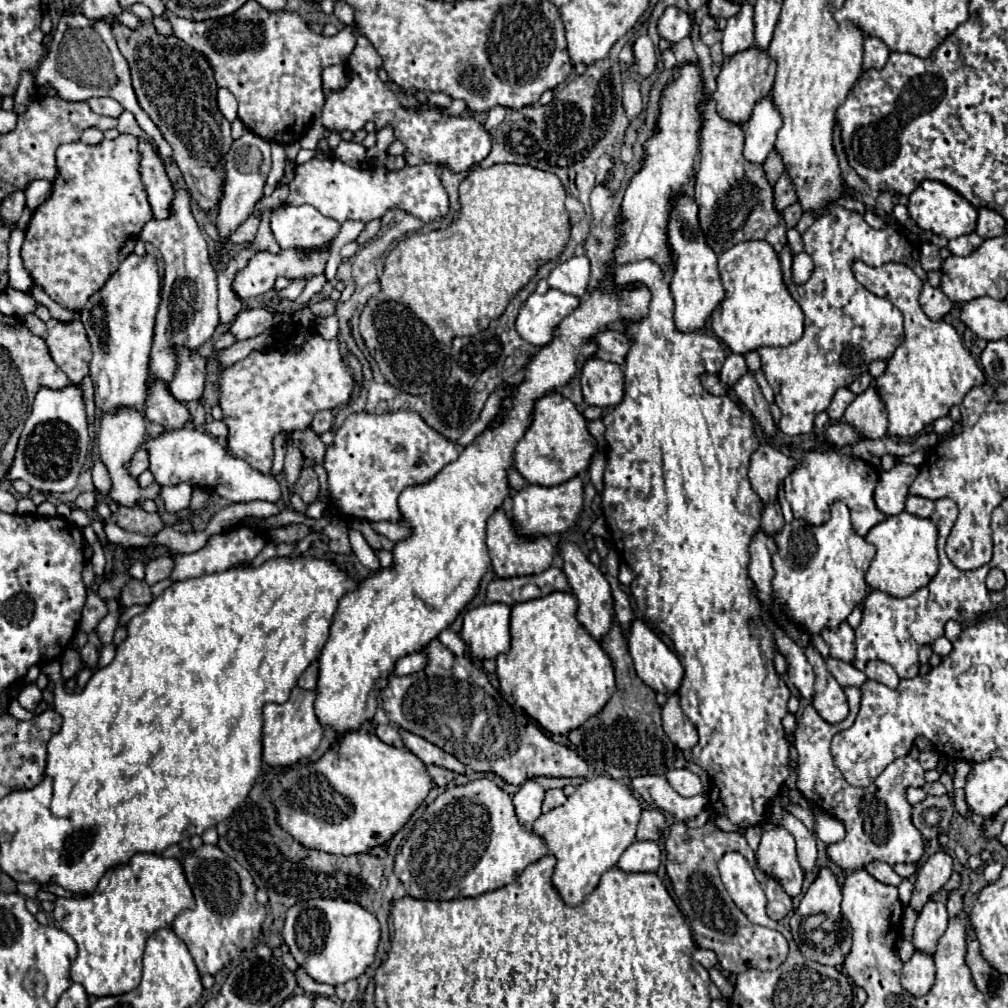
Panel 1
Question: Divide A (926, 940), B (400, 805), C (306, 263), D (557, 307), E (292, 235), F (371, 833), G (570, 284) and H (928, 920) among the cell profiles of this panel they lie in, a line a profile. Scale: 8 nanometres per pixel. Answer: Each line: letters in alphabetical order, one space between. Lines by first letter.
A H
B F
C
D
E
G

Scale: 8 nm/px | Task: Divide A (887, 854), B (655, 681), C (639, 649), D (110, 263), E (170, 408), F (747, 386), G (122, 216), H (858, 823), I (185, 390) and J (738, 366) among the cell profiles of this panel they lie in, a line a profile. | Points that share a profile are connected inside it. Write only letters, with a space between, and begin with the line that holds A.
A H
B C
D G
E
F
I
J

